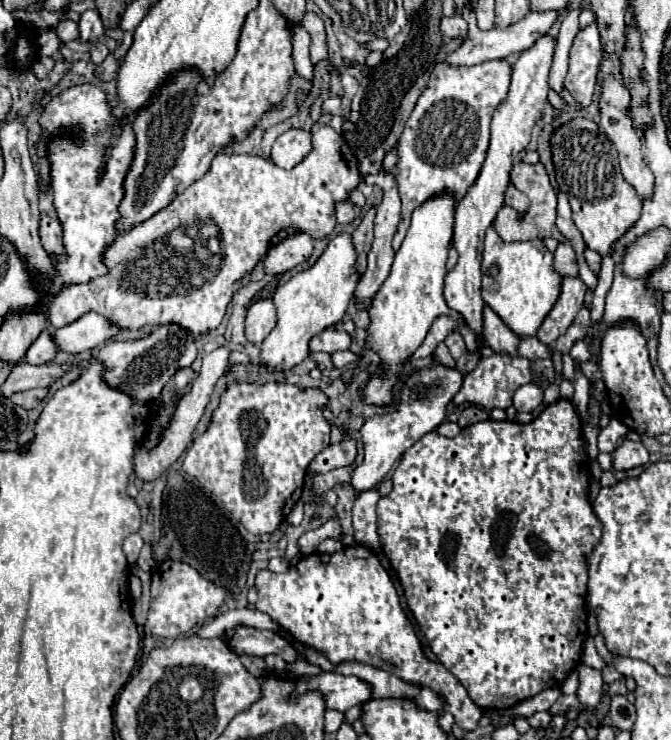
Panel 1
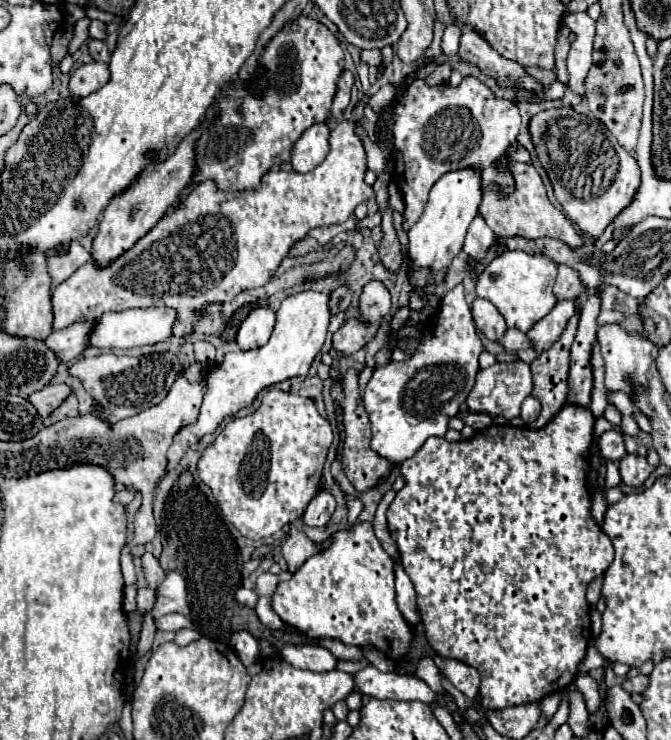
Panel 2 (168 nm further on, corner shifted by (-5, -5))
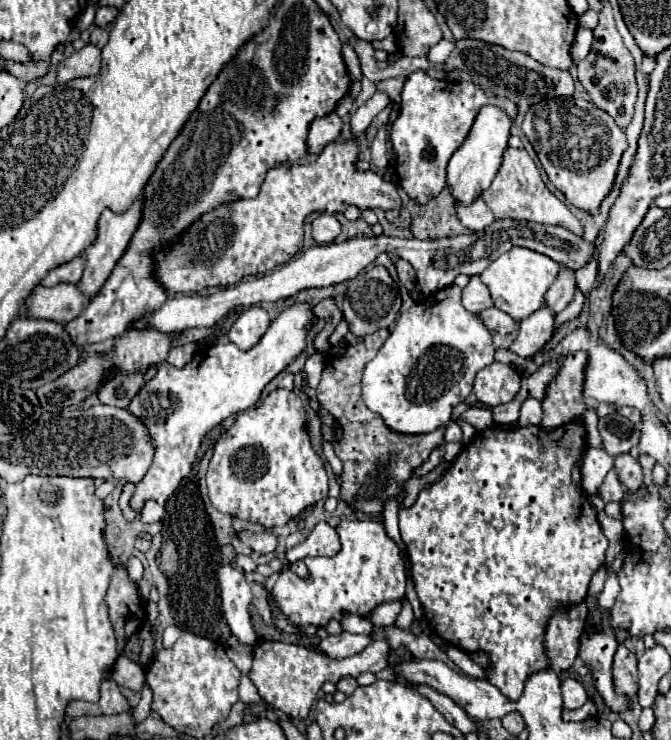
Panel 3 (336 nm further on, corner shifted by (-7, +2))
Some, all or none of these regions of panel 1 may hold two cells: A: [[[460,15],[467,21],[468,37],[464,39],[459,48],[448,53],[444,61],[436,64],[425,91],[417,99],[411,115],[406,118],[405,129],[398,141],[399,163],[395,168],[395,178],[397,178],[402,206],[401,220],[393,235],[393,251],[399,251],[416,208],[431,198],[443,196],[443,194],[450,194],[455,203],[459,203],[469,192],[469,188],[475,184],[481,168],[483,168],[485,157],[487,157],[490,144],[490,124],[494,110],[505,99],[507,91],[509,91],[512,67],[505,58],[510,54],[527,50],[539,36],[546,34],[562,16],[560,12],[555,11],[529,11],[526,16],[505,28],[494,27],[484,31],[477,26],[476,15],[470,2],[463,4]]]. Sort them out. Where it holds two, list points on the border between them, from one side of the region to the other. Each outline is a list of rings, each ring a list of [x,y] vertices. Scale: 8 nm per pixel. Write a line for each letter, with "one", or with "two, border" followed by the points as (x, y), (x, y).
A: two, border (504, 58), (491, 59), (473, 65), (459, 65), (457, 67), (449, 65), (445, 60)

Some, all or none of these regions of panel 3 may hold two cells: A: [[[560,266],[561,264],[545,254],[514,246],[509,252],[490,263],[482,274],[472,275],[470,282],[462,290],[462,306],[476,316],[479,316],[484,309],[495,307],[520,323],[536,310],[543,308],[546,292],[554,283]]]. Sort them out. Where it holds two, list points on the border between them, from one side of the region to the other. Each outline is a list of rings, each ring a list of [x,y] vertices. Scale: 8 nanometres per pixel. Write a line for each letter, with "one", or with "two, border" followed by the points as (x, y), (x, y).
A: two, border (479, 275), (479, 279), (487, 287), (494, 306)

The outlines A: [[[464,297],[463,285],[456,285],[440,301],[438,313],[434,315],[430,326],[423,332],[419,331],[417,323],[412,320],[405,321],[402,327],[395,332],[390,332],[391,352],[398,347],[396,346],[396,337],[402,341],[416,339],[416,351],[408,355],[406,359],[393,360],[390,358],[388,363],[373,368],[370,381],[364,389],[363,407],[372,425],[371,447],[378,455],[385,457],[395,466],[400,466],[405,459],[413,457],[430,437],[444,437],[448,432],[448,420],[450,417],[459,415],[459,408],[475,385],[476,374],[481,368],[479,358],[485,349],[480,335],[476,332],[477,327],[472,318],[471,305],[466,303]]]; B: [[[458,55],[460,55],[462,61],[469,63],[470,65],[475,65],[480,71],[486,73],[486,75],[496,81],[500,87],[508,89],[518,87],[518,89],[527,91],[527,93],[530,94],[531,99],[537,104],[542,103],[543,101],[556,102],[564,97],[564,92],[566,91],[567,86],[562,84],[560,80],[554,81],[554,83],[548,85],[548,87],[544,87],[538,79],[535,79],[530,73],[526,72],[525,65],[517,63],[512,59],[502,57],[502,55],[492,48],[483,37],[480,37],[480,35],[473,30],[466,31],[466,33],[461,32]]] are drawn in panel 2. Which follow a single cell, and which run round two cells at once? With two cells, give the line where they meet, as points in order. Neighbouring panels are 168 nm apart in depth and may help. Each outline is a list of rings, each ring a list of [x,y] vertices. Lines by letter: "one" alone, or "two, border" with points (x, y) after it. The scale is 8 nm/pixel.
A: one
B: one

